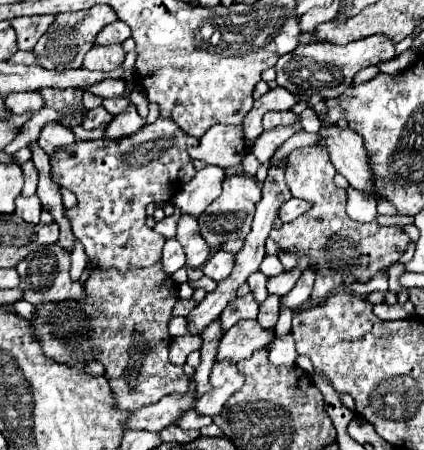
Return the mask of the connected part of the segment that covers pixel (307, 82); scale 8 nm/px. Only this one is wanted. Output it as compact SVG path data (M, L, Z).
M373 35L365 39L357 39L347 45L333 45L333 43L309 43L309 45L299 45L293 53L287 53L281 57L275 65L277 71L277 83L293 95L321 95L323 99L329 97L339 97L345 93L345 89L351 85L353 77L357 71L381 63L381 61L391 61L395 59L395 43L389 41L385 35Z

